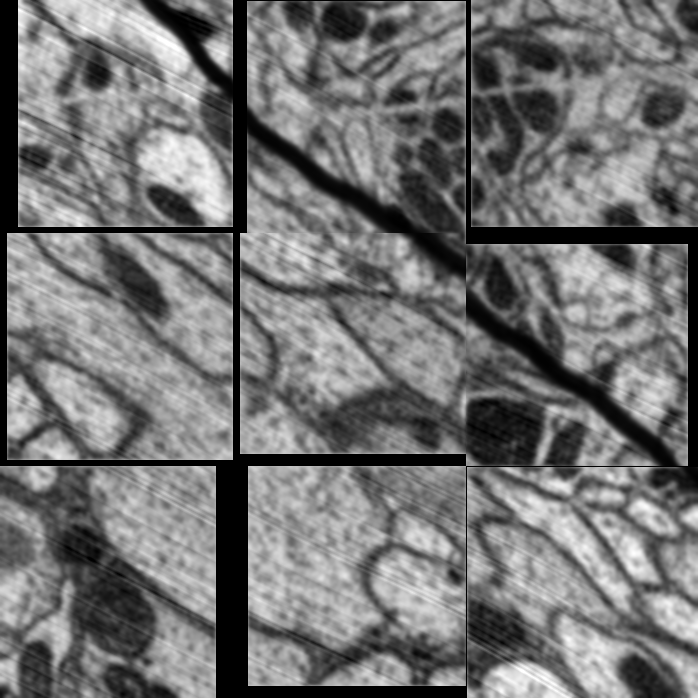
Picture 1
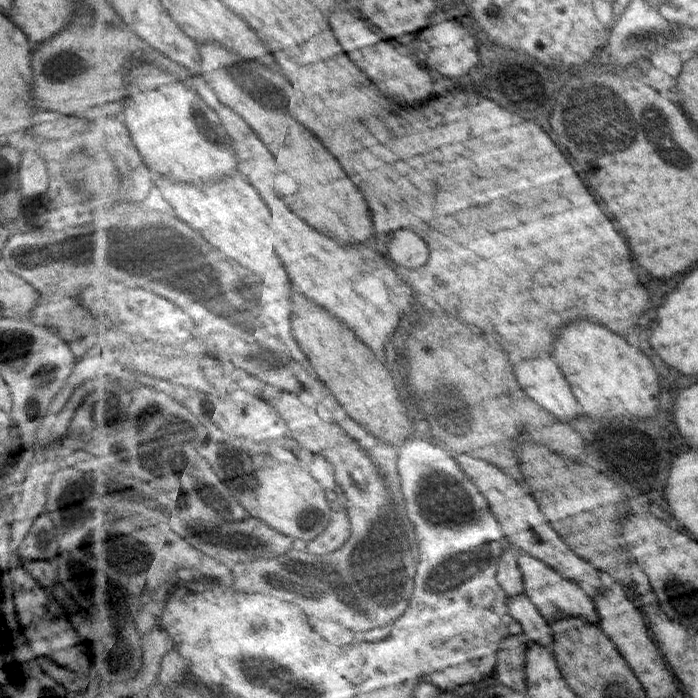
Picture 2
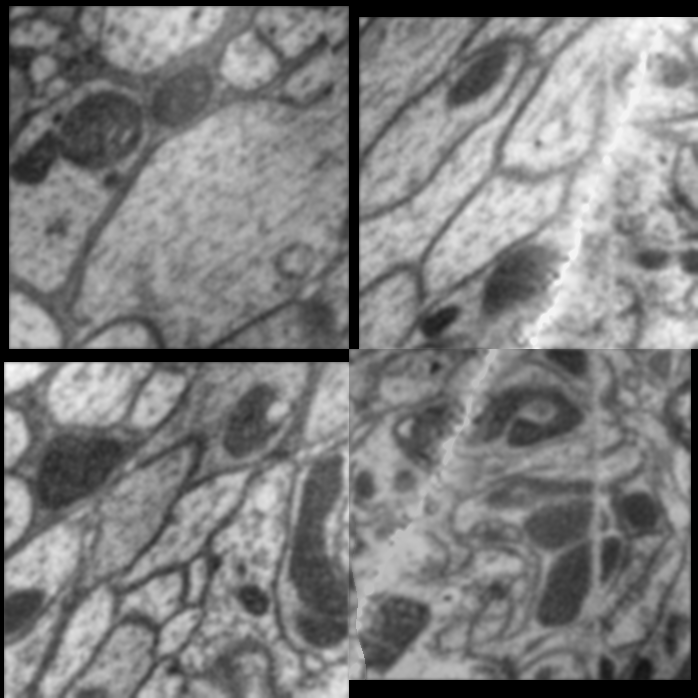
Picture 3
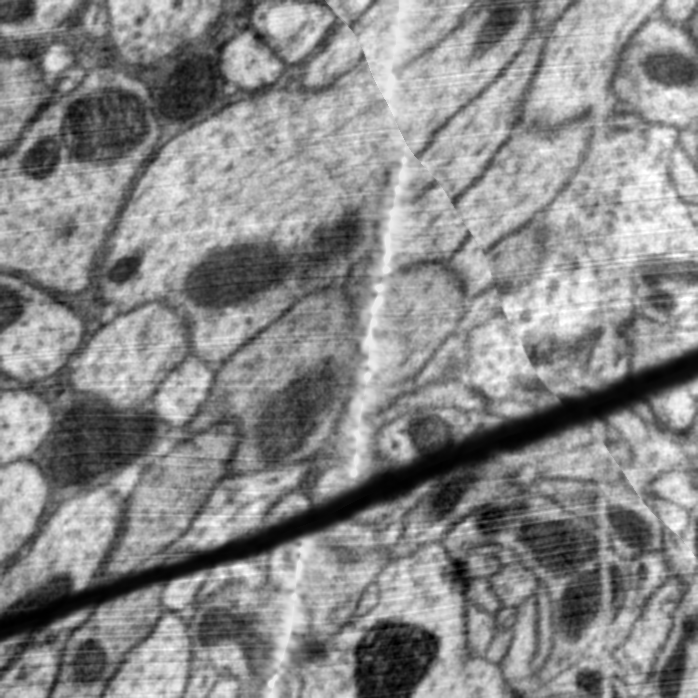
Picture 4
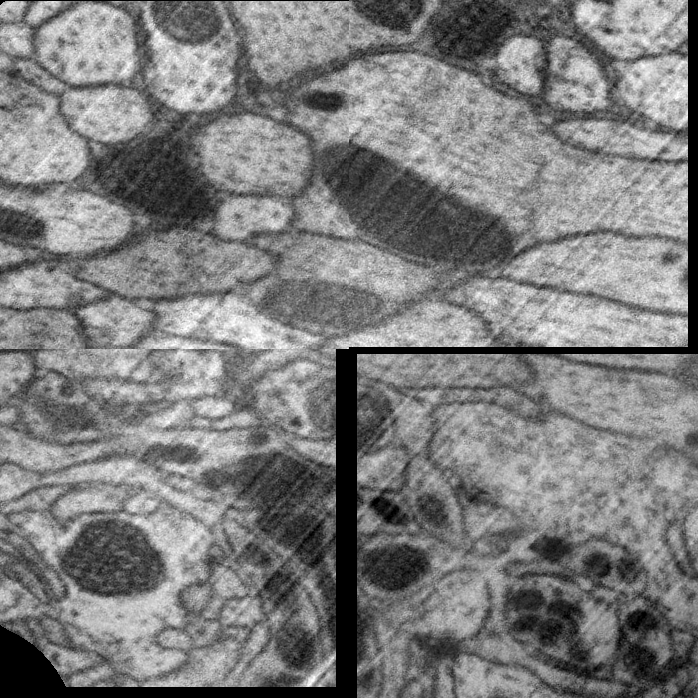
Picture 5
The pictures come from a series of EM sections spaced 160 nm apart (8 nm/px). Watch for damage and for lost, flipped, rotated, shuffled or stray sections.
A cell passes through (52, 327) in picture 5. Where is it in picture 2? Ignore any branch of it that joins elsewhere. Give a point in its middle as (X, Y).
(590, 666)

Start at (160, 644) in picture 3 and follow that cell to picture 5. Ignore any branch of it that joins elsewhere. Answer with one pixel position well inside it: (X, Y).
(81, 358)

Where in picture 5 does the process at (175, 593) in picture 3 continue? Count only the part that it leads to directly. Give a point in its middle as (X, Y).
(114, 322)

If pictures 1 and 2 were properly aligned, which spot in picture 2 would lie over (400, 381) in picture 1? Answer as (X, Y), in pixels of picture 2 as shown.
(401, 393)

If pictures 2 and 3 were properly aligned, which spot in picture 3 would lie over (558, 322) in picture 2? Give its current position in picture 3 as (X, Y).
(142, 338)

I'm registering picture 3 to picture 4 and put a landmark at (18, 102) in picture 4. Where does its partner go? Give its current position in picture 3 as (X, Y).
(16, 105)

